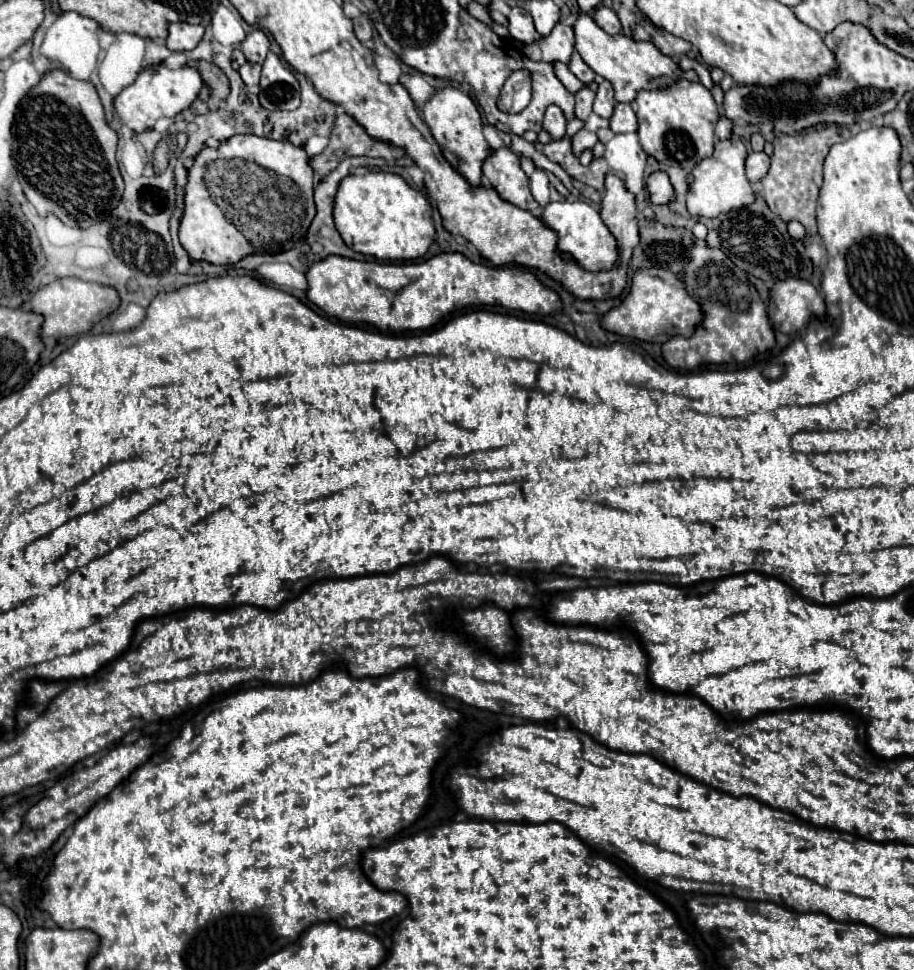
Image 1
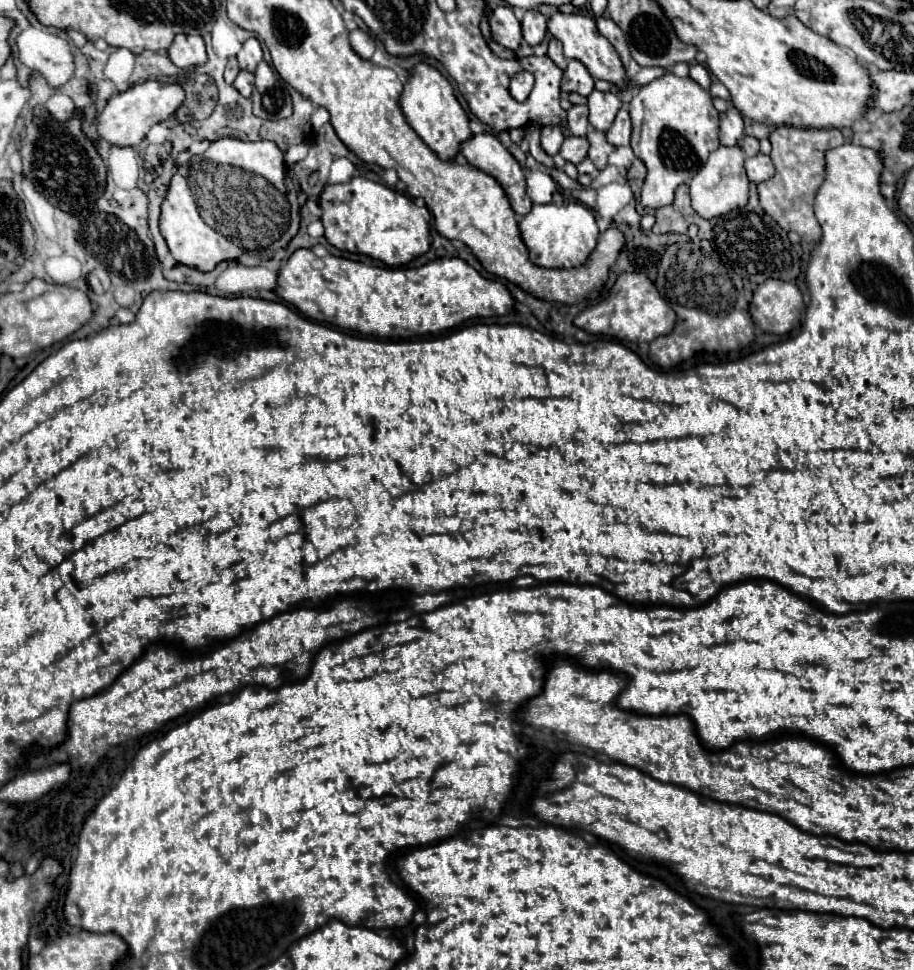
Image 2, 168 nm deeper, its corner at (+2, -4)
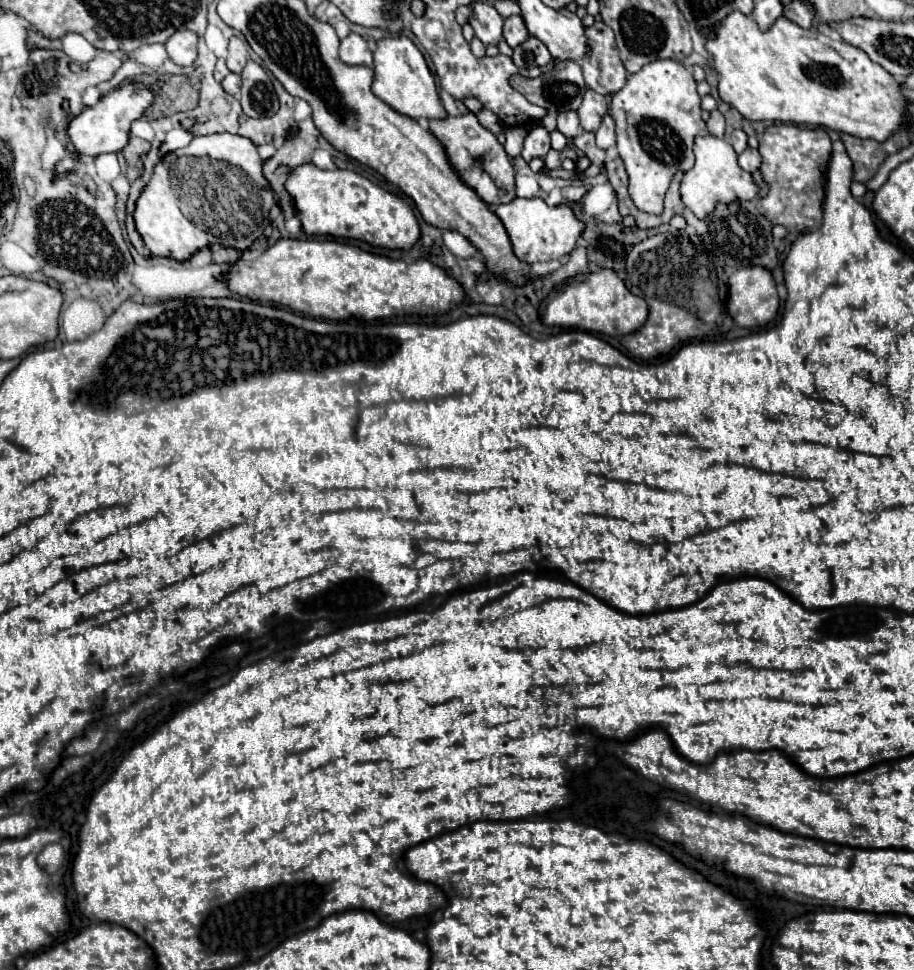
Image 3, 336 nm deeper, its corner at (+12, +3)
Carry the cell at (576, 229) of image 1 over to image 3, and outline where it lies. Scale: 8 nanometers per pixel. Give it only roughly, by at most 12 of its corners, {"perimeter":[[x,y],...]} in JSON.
{"perimeter":[[515,198],[495,214],[527,264],[575,248],[583,222],[569,204]]}

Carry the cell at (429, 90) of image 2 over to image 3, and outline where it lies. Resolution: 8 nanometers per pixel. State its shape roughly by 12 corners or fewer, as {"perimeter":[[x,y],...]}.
{"perimeter":[[407,36],[381,38],[373,94],[409,118],[445,118]]}

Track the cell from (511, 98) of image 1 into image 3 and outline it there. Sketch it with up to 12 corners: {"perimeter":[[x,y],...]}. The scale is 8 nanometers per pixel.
{"perimeter":[[573,60],[511,84],[549,114],[579,110],[587,90]]}

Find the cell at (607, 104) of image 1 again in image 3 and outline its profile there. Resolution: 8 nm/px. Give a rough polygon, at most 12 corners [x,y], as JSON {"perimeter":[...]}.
{"perimeter":[[587,90],[577,110],[583,130],[597,132],[607,98]]}

